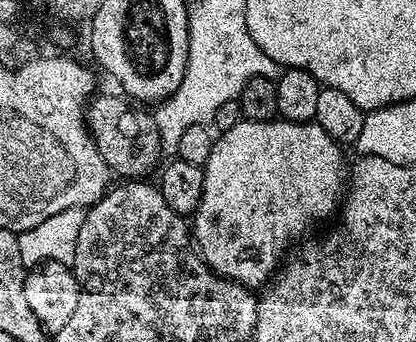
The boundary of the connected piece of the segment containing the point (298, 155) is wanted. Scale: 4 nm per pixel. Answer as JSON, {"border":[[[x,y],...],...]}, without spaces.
{"border":[[[276,118],[274,120],[241,119],[239,124],[233,126],[228,132],[222,133],[222,135],[216,139],[207,163],[202,165],[203,189],[201,190],[201,202],[195,207],[193,213],[193,243],[199,255],[203,257],[204,262],[207,263],[214,272],[219,273],[220,276],[225,276],[229,280],[236,280],[238,284],[243,284],[246,288],[255,290],[258,289],[258,284],[260,284],[260,286],[266,285],[268,281],[272,279],[276,269],[280,267],[281,257],[288,251],[287,243],[295,239],[295,241],[298,241],[300,237],[304,235],[302,232],[306,230],[307,223],[309,223],[314,216],[323,218],[329,215],[331,211],[331,215],[336,211],[337,205],[341,200],[341,193],[345,188],[343,152],[344,149],[341,145],[333,138],[329,138],[329,134],[325,134],[325,130],[321,130],[321,126],[314,122],[296,122],[282,118]]]}

